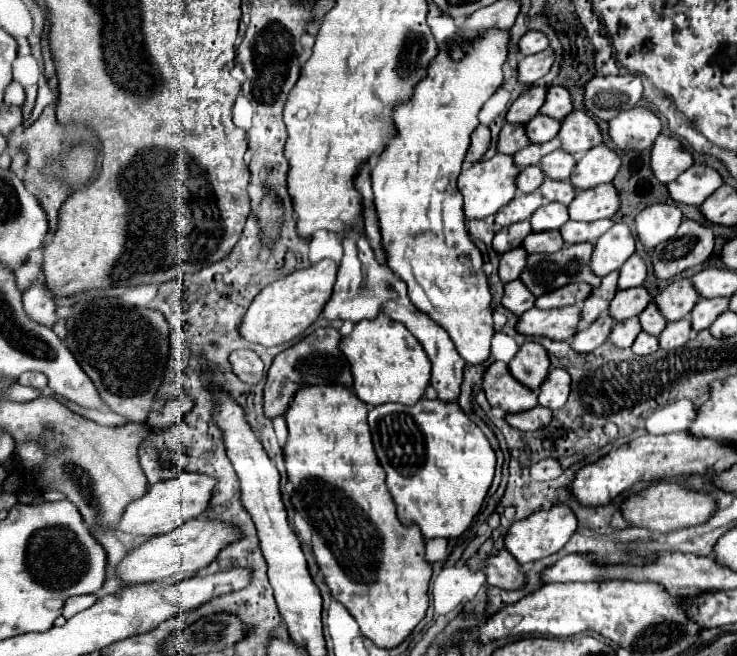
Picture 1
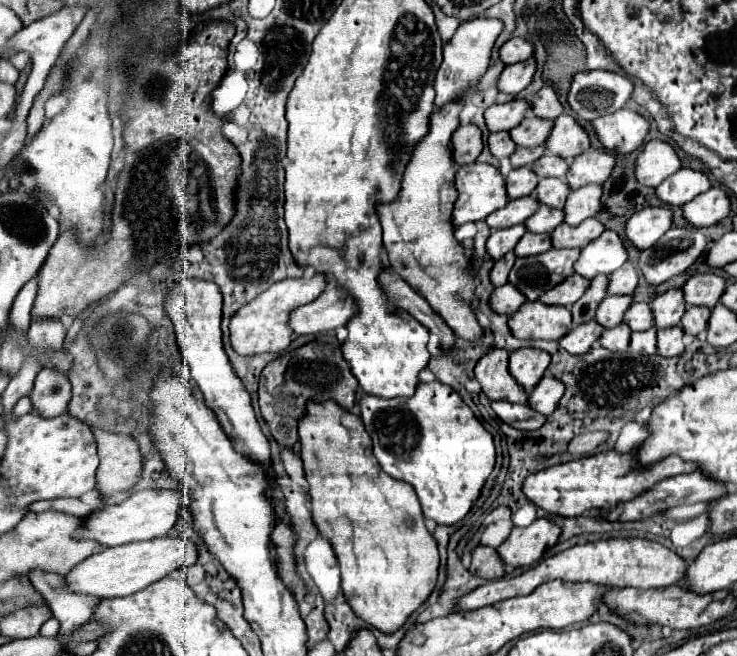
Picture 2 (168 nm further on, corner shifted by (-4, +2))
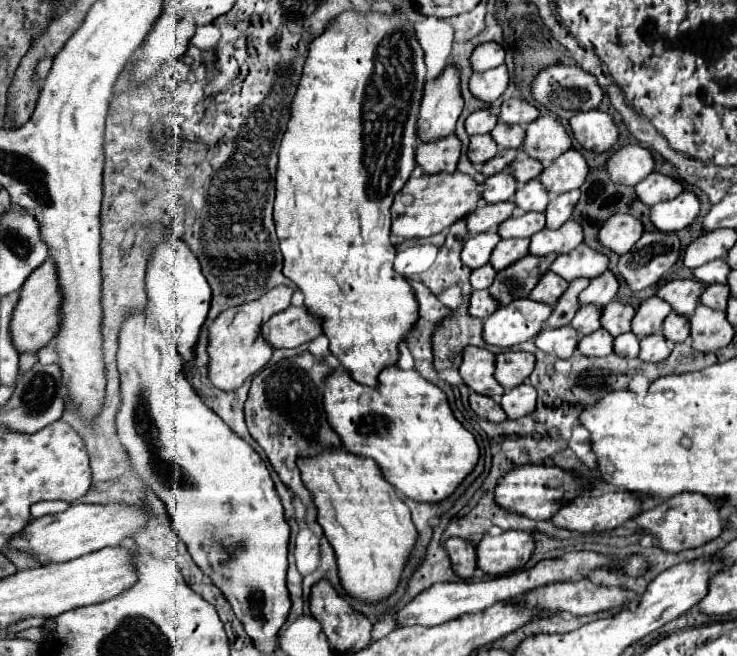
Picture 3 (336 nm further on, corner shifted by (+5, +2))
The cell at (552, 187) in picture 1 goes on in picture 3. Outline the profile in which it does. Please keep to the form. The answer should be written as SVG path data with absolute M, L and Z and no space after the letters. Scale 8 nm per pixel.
M531 180L527 182L521 190L515 192L513 202L517 208L521 208L523 212L535 210L535 212L545 212L547 204L549 204L549 194L547 190L541 186L539 180Z

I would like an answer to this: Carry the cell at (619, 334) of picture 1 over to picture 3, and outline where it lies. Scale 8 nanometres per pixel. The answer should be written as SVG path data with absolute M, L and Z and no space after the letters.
M599 328L597 332L583 336L577 344L577 350L589 358L609 356L613 354L613 336L609 336L609 332L605 332L603 328Z

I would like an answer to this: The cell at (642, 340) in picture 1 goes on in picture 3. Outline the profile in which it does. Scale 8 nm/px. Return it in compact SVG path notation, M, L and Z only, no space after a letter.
M625 332L625 334L617 336L615 342L613 342L613 352L617 356L637 358L637 354L639 354L639 338L633 332Z

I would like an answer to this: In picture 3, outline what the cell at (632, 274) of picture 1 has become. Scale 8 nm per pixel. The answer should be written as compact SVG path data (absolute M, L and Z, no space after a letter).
M605 270L601 276L593 278L591 284L581 292L579 304L605 306L609 300L613 300L613 296L617 294L617 288L619 288L617 278L609 270Z

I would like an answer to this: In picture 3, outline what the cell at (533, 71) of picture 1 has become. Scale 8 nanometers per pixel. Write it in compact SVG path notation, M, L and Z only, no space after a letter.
M505 66L479 72L469 78L469 90L473 92L473 96L477 96L477 100L483 100L487 104L497 100L505 92L507 84L509 84L509 74Z

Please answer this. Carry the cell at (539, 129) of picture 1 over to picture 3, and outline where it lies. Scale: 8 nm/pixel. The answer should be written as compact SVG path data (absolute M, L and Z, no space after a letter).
M497 124L491 132L491 138L499 148L521 148L521 142L525 138L525 128L521 126L509 126L509 124Z

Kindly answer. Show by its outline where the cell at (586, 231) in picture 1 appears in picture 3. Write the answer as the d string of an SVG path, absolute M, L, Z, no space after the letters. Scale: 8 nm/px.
M567 220L561 228L549 230L543 228L531 238L529 252L535 256L547 256L551 252L555 254L567 254L573 248L577 248L583 242L583 228L575 220Z

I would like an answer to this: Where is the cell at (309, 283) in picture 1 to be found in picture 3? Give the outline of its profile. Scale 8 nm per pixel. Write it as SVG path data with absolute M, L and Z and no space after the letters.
M277 286L267 294L263 294L259 300L229 308L215 318L215 322L209 326L209 344L207 344L207 354L209 354L207 378L215 388L223 392L233 392L239 386L243 386L247 378L253 378L259 370L265 368L265 364L271 360L273 348L263 340L261 326L273 314L285 310L289 306L291 296L293 288Z

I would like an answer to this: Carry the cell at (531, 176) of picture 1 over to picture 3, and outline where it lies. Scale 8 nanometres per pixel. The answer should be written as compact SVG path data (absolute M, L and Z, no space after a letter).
M499 172L493 174L485 180L483 184L483 202L487 204L497 204L497 202L507 202L513 198L513 192L517 190L517 182L509 172Z

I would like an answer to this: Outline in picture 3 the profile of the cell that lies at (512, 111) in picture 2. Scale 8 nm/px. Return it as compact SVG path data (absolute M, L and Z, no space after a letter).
M487 108L485 110L477 110L473 112L467 120L465 120L465 132L469 136L473 134L489 134L497 124L497 116L491 114Z

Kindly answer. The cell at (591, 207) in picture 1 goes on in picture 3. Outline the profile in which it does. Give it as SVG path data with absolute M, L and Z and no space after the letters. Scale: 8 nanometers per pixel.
M579 190L565 192L565 194L557 196L557 198L553 198L547 204L547 210L545 210L547 228L559 228L559 226L563 226L571 218L577 200L579 200Z

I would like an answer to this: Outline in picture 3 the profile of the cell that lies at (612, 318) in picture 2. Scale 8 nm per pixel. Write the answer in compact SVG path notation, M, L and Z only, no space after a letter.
M581 306L577 310L577 316L571 320L571 326L577 330L579 336L585 336L585 334L591 334L601 328L599 318L601 318L599 306Z

